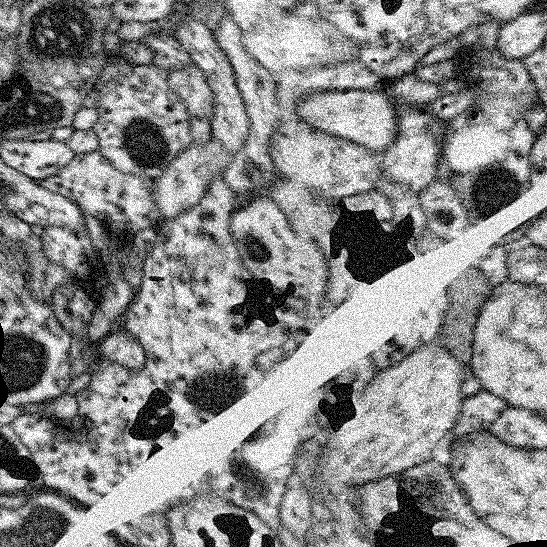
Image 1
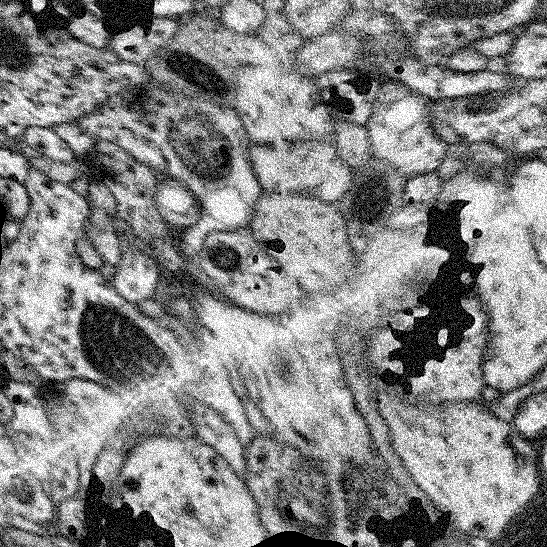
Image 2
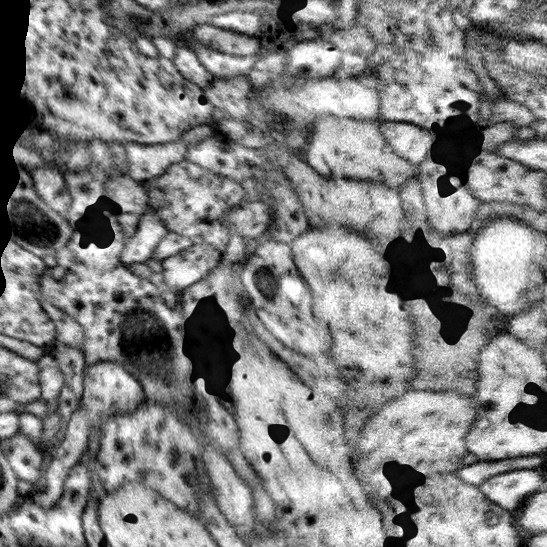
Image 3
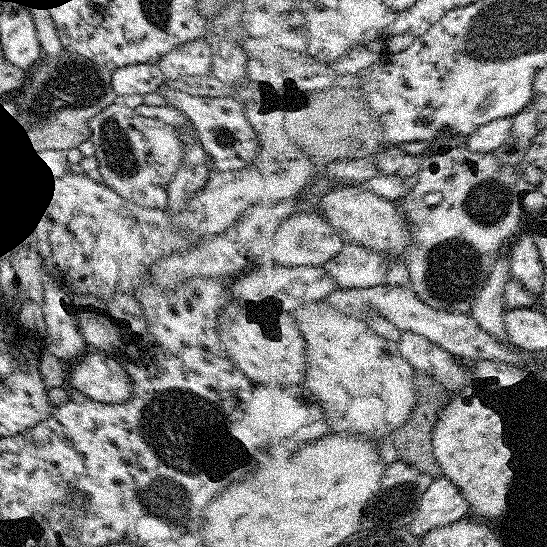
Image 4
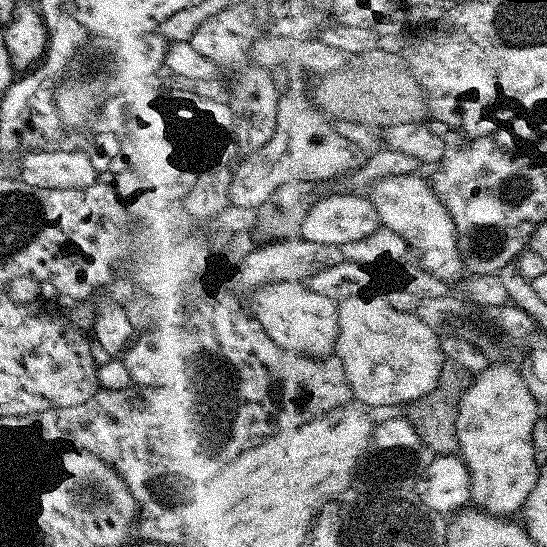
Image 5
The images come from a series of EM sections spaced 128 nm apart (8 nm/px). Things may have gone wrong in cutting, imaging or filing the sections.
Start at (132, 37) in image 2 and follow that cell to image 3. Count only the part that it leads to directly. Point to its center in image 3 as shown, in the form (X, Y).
(230, 95)

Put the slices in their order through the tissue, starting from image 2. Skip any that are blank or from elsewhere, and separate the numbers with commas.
2, 3, 1, 4, 5

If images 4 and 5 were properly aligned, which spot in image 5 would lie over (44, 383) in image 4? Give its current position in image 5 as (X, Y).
(82, 367)

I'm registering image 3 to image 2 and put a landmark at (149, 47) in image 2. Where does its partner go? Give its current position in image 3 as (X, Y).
(227, 82)

